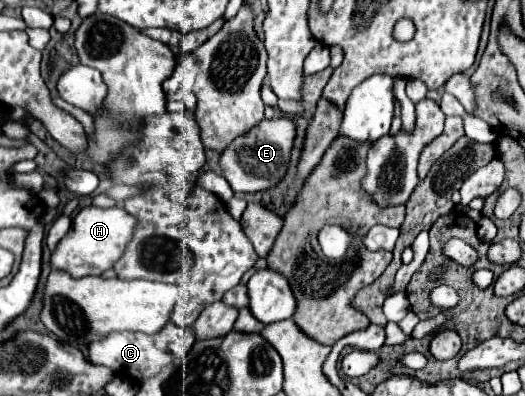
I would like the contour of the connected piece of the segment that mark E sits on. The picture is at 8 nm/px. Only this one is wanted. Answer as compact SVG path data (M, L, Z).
M277 116L273 120L259 122L253 134L245 134L245 138L237 138L237 142L231 142L225 154L221 154L219 164L233 192L263 192L277 186L285 178L289 168L295 130L297 126L293 120L289 120L287 116Z

